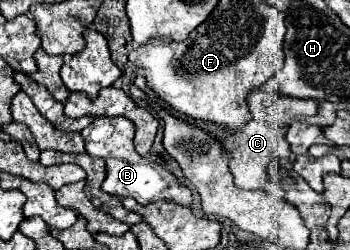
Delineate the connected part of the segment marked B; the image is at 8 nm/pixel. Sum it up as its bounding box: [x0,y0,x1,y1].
[81,118,191,206]

